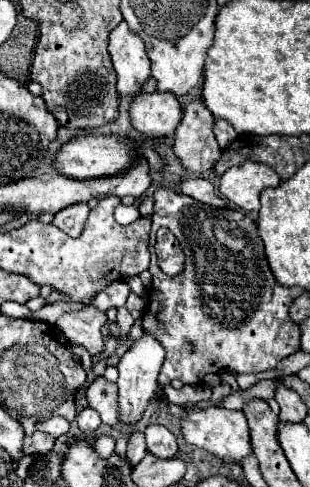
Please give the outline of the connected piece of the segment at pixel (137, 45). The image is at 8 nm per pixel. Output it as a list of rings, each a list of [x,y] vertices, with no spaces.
[[[121,21],[111,31],[109,39],[109,55],[117,73],[117,91],[129,97],[141,95],[141,87],[151,77],[143,41],[129,31],[127,21]]]

